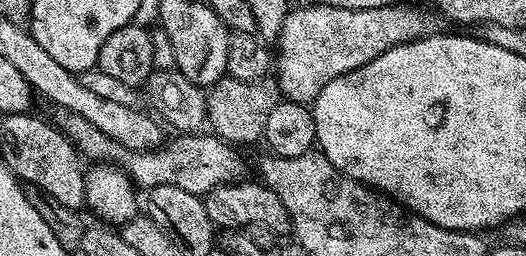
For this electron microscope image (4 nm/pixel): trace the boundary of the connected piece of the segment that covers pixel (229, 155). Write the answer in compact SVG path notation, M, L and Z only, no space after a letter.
M73 112L59 113L58 127L67 136L68 141L76 147L76 151L88 162L107 162L127 173L137 189L147 190L154 186L178 186L178 190L190 190L190 194L205 197L210 190L219 184L239 182L249 175L244 160L237 149L228 141L215 134L176 134L173 140L161 143L158 148L150 148L146 152L133 152L131 148L114 142L94 122L86 122Z

